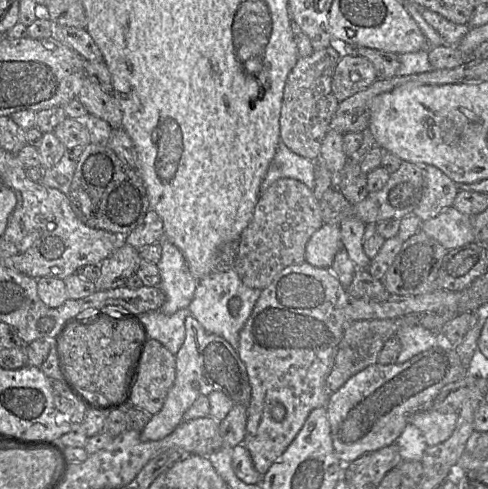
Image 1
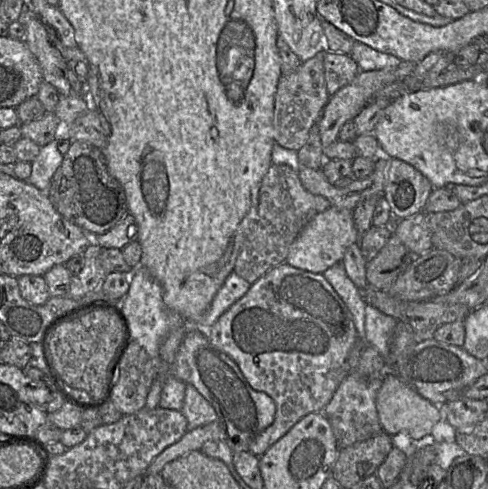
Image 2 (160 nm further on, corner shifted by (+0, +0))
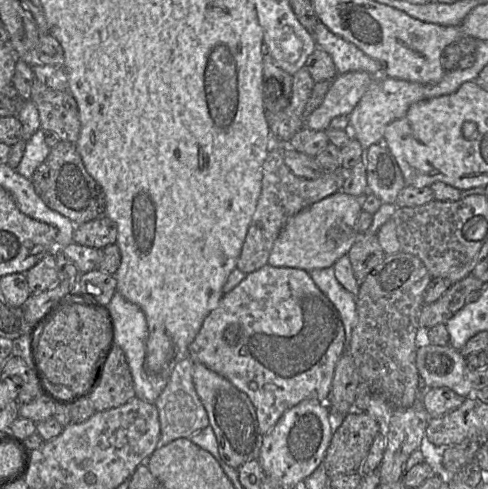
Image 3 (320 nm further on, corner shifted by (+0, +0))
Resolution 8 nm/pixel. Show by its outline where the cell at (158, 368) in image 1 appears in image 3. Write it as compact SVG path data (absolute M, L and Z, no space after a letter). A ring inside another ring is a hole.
M113 342L100 368L99 376L85 398L92 403L96 412L109 410L124 405L136 397L134 382L123 350Z

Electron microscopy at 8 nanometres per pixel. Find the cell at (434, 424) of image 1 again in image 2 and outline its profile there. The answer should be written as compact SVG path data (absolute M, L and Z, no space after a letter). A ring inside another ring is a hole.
M386 375L376 395L376 409L383 431L388 435L406 432L416 441L431 438L433 426L441 419L440 407L423 398L395 375Z

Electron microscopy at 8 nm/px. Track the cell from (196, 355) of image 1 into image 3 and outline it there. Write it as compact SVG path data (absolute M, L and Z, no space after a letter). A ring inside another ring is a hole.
M201 363L193 364L192 379L217 438L222 460L235 470L245 462L258 460L263 436L259 431L256 411L249 397Z

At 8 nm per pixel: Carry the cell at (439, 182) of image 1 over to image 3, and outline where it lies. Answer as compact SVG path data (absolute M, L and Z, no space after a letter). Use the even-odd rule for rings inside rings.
M384 143L370 145L364 152L367 185L382 203L395 204L398 193L406 186L399 165Z

